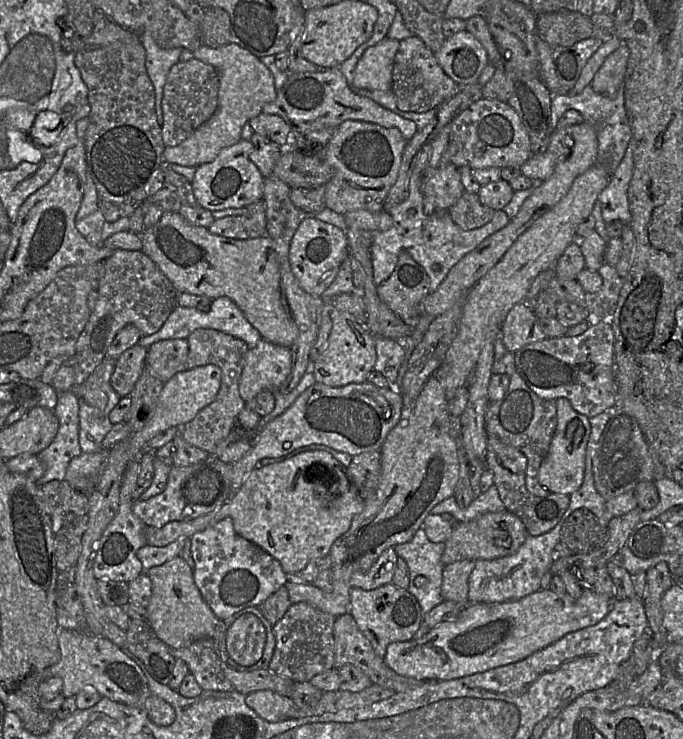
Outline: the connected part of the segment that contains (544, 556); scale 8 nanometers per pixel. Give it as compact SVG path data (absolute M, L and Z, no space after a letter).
M556 524L550 531L539 536L527 536L525 542L511 555L492 560L476 560L469 577L469 603L504 603L522 599L547 588L550 567L555 560L554 549L560 542L563 524Z

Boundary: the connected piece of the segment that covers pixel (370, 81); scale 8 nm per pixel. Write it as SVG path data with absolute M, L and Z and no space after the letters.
M384 38L376 45L369 47L356 65L354 87L371 91L392 90L393 64L399 42Z

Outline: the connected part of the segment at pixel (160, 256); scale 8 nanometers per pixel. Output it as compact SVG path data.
M168 212L155 225L146 229L141 239L142 251L156 263L178 293L190 293L210 299L229 297L263 339L289 348L297 339L298 327L280 288L280 270L274 243L267 235L253 239L231 239L215 235L206 227L187 222L179 212Z

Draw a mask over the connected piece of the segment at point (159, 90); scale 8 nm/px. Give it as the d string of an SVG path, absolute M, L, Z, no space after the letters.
M150 33L137 34L146 53L145 66L155 89L157 122L163 124L162 100L165 84L171 68L180 61L183 48L162 49Z

